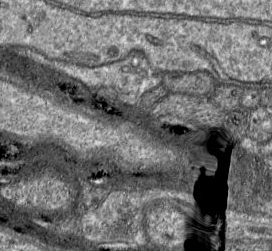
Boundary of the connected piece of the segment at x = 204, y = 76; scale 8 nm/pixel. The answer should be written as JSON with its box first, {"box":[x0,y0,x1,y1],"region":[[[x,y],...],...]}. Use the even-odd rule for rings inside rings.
{"box":[162,72,218,96],"region":[[[165,72],[162,84],[170,93],[209,96],[218,83],[206,72]]]}

